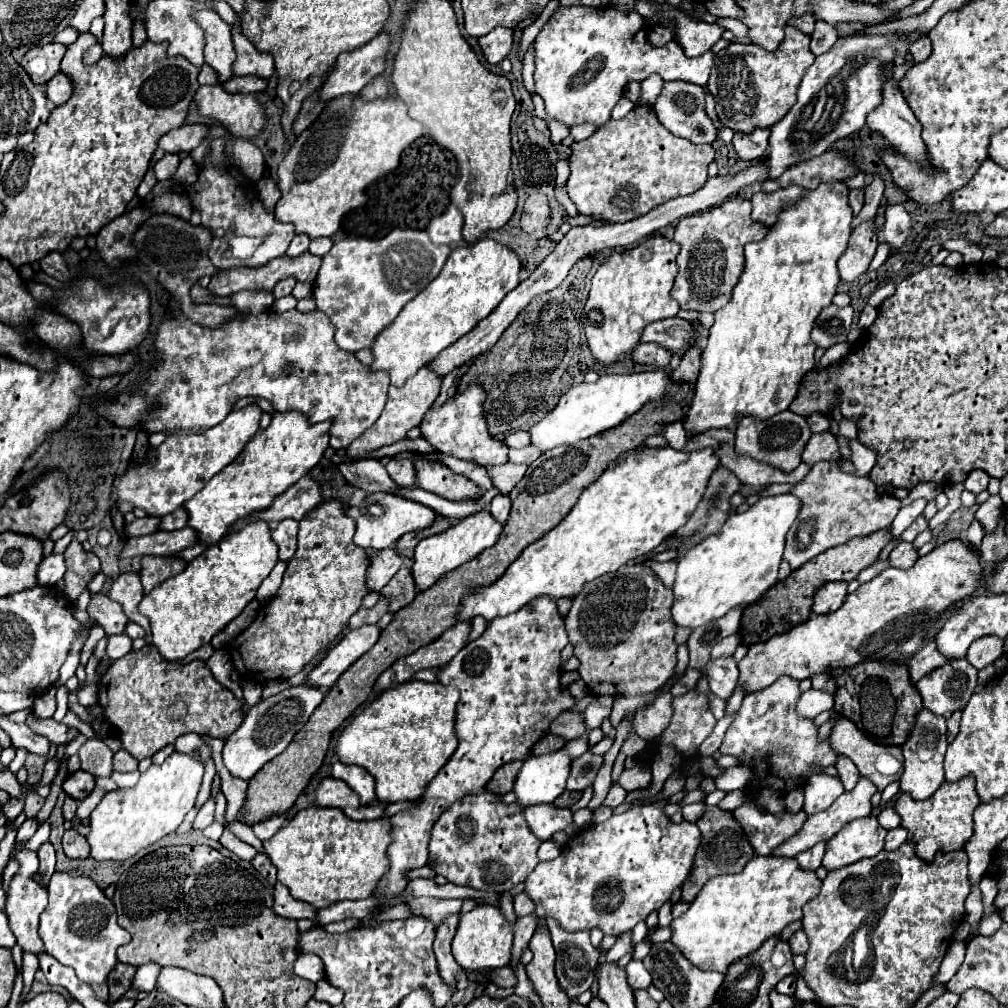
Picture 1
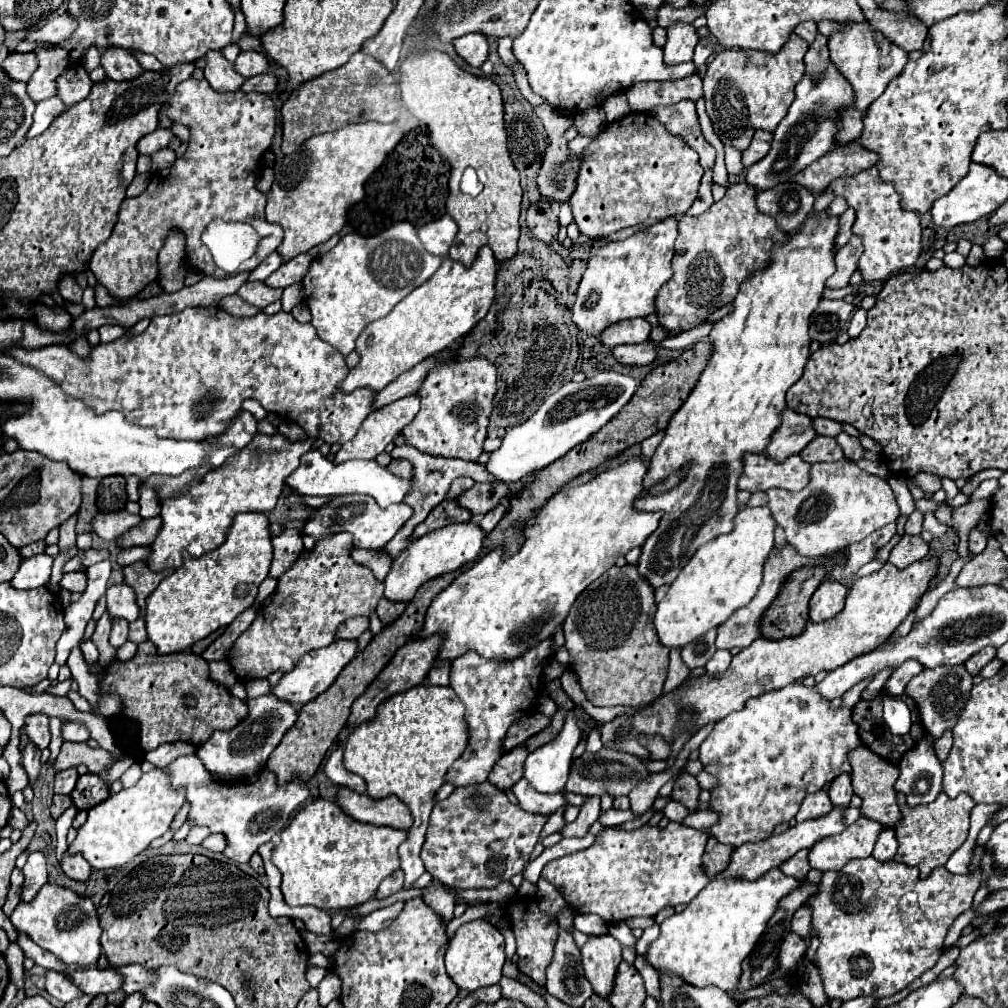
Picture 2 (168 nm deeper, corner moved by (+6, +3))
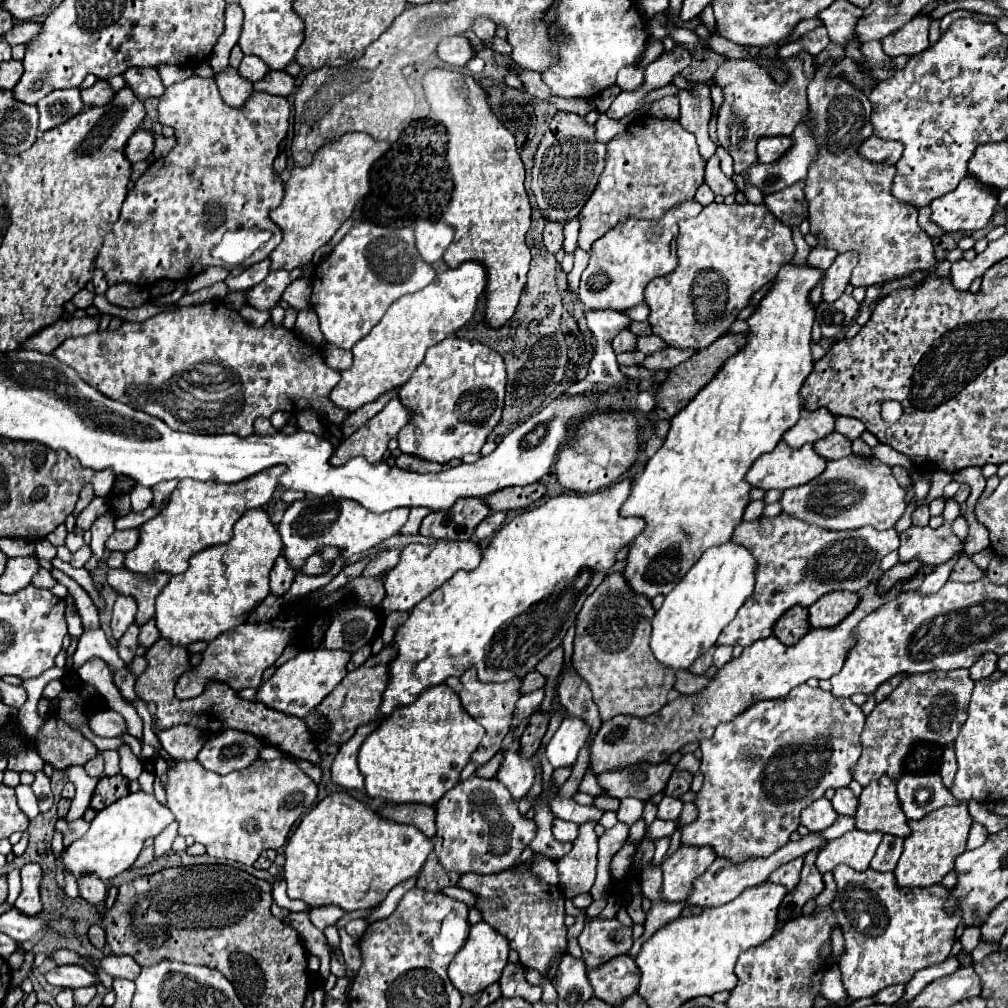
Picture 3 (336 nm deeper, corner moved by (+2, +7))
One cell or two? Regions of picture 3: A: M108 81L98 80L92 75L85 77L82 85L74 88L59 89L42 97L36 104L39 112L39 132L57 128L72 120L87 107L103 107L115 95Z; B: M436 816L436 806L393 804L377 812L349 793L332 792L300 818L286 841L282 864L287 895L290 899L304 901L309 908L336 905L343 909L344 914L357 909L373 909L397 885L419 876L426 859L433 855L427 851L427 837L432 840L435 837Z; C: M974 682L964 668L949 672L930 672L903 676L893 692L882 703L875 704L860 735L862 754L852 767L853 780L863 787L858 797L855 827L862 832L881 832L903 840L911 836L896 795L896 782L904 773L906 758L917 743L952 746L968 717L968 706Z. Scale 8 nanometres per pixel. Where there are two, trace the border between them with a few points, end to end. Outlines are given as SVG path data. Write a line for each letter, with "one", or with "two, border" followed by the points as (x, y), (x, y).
A: two, border (97, 79), (80, 92), (81, 100), (85, 106)
B: two, border (380, 812), (382, 816), (397, 822), (416, 826), (427, 836)
C: two, border (896, 781), (886, 775), (882, 775), (878, 779), (871, 780), (863, 788)

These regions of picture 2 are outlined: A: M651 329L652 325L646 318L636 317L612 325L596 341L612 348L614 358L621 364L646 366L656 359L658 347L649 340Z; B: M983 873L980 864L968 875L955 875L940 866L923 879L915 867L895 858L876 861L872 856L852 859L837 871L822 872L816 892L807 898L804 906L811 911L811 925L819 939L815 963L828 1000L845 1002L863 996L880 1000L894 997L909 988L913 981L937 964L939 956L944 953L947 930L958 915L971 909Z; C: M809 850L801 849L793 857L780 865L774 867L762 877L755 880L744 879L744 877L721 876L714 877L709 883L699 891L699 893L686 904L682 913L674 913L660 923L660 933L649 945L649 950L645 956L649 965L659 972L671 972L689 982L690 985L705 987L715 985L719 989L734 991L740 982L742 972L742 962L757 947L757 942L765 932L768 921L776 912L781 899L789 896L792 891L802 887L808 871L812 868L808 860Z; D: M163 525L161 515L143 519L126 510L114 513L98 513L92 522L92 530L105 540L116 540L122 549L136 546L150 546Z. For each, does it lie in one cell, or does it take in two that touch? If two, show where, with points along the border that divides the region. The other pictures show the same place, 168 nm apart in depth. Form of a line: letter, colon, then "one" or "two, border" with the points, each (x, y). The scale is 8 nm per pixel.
A: two, border (649, 340), (637, 343), (619, 343), (612, 348)
B: one
C: two, border (780, 867), (786, 875), (803, 880)
D: two, border (143, 519), (130, 528), (116, 540)

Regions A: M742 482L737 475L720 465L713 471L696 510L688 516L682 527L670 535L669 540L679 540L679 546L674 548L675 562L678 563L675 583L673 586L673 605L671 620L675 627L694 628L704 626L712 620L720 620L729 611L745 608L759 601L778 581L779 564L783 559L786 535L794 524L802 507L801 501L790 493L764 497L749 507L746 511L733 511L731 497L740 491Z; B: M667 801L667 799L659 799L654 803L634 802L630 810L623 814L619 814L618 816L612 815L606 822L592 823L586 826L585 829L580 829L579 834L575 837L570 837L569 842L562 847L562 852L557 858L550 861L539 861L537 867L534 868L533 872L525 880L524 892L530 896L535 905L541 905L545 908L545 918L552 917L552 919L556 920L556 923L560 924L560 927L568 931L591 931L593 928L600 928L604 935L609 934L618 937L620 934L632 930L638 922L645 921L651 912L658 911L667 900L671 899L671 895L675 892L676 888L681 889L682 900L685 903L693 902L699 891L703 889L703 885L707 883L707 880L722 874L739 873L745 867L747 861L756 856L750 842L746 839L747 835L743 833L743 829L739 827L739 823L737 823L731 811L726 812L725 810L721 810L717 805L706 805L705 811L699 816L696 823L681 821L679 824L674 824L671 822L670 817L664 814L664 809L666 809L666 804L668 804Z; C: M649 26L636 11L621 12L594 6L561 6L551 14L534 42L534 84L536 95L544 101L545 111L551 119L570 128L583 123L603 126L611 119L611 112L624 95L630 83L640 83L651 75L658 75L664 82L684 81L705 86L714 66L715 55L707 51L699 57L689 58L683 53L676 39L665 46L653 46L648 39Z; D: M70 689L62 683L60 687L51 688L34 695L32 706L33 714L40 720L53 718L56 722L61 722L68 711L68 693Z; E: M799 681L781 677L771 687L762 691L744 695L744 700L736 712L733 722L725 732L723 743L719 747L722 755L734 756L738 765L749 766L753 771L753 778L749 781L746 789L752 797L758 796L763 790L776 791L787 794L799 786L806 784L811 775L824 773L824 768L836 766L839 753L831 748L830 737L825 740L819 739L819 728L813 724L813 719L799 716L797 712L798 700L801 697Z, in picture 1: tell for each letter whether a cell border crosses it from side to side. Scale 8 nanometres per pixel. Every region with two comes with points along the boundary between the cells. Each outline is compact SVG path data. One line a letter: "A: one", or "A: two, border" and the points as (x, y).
A: two, border (733, 511), (729, 514), (717, 534), (709, 535), (691, 547), (677, 562)
B: two, border (696, 823), (701, 833), (701, 840), (695, 852), (691, 869), (680, 888)
C: one
D: two, border (56, 687), (55, 710), (52, 717)
E: one

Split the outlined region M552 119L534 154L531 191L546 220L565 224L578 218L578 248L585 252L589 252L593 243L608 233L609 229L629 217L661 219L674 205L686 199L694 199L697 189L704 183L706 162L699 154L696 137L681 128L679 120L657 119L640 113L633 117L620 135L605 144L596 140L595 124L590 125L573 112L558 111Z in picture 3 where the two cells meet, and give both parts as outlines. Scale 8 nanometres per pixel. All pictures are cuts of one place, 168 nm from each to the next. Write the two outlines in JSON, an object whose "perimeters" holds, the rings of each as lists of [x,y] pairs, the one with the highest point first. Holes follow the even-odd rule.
{"perimeters":[[[[558,111],[552,119],[534,154],[530,185],[542,217],[565,224],[578,218],[585,202],[592,196],[604,172],[608,149],[605,143],[596,140],[595,124],[590,125],[583,117]]],[[[640,113],[633,117],[629,126],[620,135],[616,135],[606,143],[608,158],[600,181],[593,190],[592,196],[585,202],[578,220],[578,248],[589,252],[597,239],[603,237],[617,223],[622,223],[629,217],[637,219],[661,219],[674,205],[686,199],[694,199],[699,186],[704,183],[704,165],[693,133],[681,128],[679,120],[657,119],[648,114]]]]}

